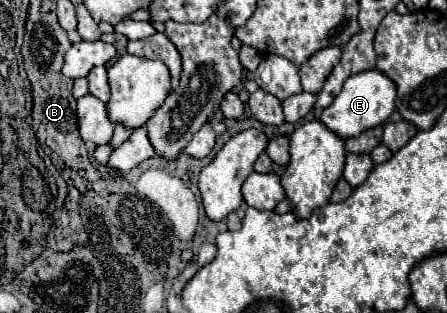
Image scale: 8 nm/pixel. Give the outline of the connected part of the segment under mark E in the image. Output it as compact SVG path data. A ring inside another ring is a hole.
M371 69L351 75L345 81L341 93L335 97L335 101L329 107L325 107L317 119L345 141L349 137L357 137L359 133L371 127L385 125L393 109L395 109L395 83L389 77L383 77L383 73L379 73L377 69Z

